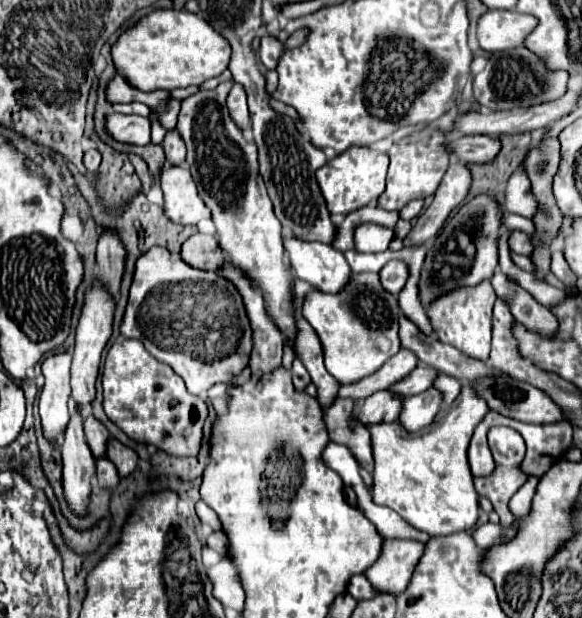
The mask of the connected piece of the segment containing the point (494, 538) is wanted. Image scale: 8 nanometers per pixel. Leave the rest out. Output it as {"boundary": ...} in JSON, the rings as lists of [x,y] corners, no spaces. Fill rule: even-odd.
{"boundary":[[[483,524],[479,528],[473,530],[473,540],[479,548],[491,548],[493,544],[499,544],[499,542],[505,542],[505,540],[511,540],[515,536],[515,526],[509,526],[509,528],[501,528],[497,524]]]}

